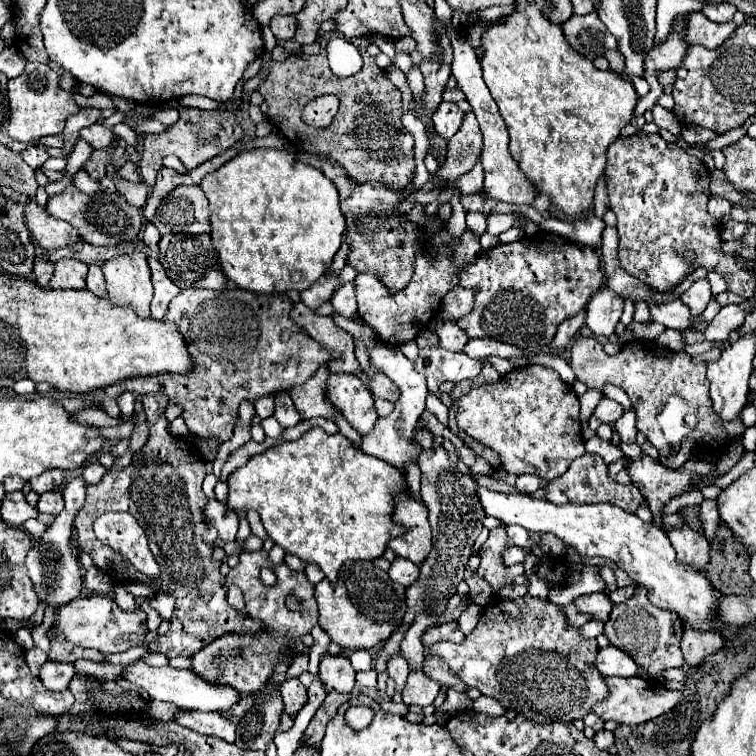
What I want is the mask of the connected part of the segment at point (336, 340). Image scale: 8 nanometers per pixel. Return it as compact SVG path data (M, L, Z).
M302 301L294 305L292 319L310 333L312 339L316 339L320 345L326 347L330 353L328 369L330 373L350 373L356 375L360 369L360 363L354 357L354 339L348 331L336 327L332 317L316 315L310 307L306 307Z

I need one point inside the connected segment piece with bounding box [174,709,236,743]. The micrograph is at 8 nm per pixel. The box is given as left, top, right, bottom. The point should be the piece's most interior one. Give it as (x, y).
(206, 722)

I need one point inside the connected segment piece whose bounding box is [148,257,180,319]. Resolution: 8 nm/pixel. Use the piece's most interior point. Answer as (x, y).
(164, 290)

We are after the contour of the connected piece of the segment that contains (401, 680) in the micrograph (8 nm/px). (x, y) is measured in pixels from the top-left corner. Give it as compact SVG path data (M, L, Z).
M394 655L388 659L388 665L386 665L386 671L388 675L396 681L396 693L402 693L404 685L406 685L406 677L408 677L408 663L404 661L402 655Z

